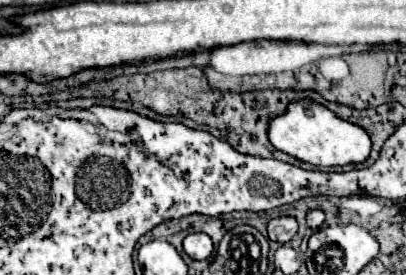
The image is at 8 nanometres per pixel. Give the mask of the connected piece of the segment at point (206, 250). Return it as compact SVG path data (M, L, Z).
M190 233L184 237L184 251L192 259L208 259L214 251L212 239L206 233Z

